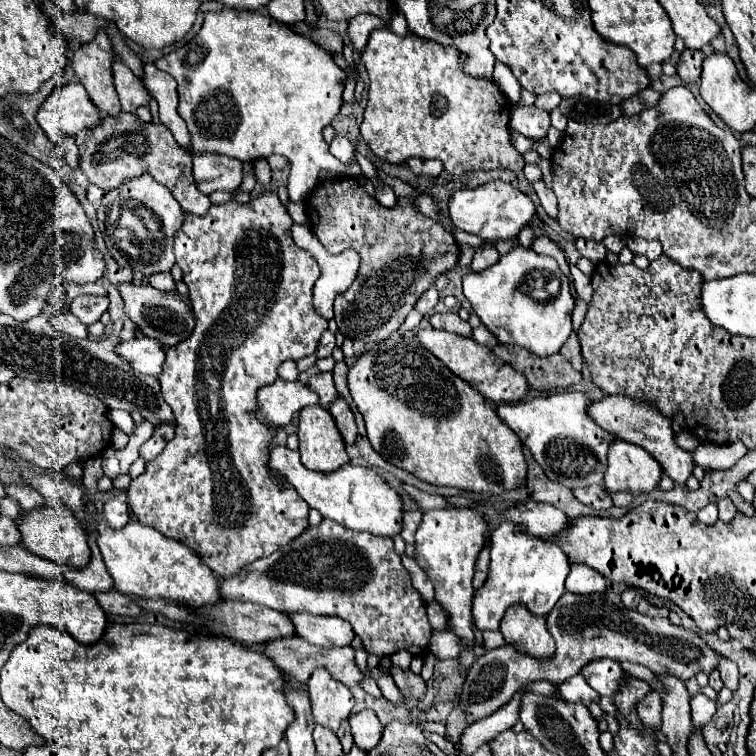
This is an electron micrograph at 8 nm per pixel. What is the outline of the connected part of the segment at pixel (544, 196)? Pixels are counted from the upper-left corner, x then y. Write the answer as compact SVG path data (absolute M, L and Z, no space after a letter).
M535 180L535 182L533 182L533 190L537 192L543 210L545 210L551 218L557 218L557 200L555 200L555 194L545 186L545 182L543 182L543 180Z

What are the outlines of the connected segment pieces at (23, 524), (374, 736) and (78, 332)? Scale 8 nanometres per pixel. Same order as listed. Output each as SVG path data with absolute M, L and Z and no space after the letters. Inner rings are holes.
M43 506L35 508L31 512L25 512L19 522L19 532L23 536L25 548L29 548L33 554L41 558L49 558L61 566L69 568L85 568L91 558L91 550L87 544L87 532L81 526L81 522L69 512L65 506Z
M361 710L349 718L351 722L351 734L355 738L355 744L363 750L371 750L381 740L381 722L373 710Z
M63 312L59 316L53 318L53 326L59 330L59 332L65 332L69 336L75 336L75 338L85 338L87 336L87 326L81 324L71 312Z

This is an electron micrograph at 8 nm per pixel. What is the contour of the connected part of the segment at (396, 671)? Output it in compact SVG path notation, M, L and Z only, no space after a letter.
M391 666L391 674L403 696L421 698L425 694L425 682L419 674L413 674L411 670L401 670L397 666Z

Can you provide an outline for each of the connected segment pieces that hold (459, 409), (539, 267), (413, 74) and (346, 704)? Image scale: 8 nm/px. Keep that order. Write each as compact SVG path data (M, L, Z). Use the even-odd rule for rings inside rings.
M397 330L393 336L357 356L347 372L347 386L357 410L363 414L371 446L385 460L413 476L437 486L453 486L483 496L501 494L503 488L517 488L525 482L527 462L517 434L505 426L491 402L445 368L445 364L441 364L441 360L437 360L427 348L421 348L413 332L401 334Z
M515 246L491 268L463 276L463 294L473 304L473 312L501 344L519 344L537 356L557 354L573 330L573 298L567 276L553 258L523 246ZM553 276L559 280L559 292L555 296L545 290L545 284L549 284Z
M389 28L375 30L361 52L361 60L365 62L371 78L365 118L361 122L361 136L375 156L391 164L401 164L409 158L439 158L445 170L453 176L461 176L469 170L523 170L525 162L509 138L509 100L505 100L505 94L493 80L465 74L461 60L465 54L455 50L457 48L443 48L441 44L423 40L415 34L397 36Z
M317 668L307 680L307 686L313 702L315 724L327 726L337 732L341 722L349 718L355 706L353 694L345 684L337 682L325 668Z

